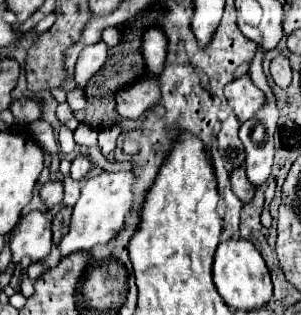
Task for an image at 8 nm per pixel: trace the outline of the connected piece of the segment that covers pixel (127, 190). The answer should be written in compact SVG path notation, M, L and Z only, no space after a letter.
M131 170L101 172L99 176L85 180L81 196L73 206L69 232L59 244L61 254L67 256L77 250L93 250L95 246L103 246L111 238L115 238L123 228L127 214L133 208L133 184L135 184L135 174Z

